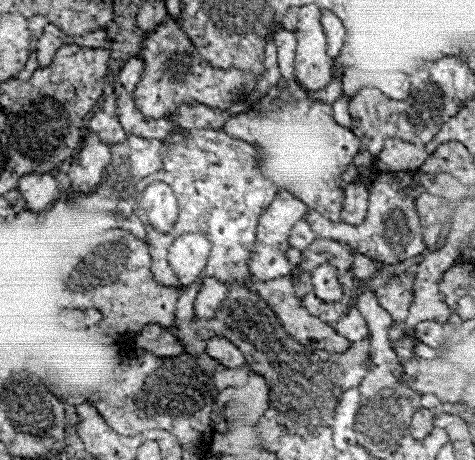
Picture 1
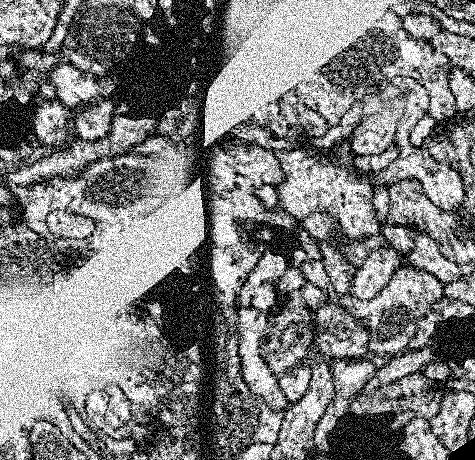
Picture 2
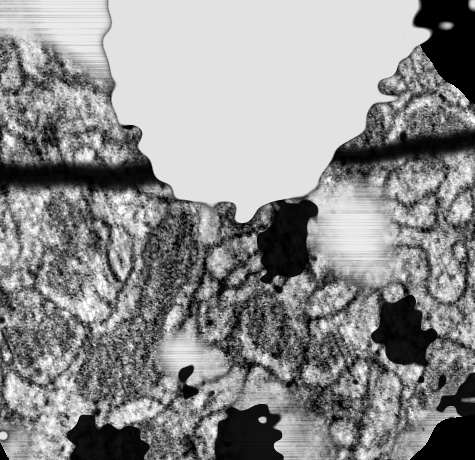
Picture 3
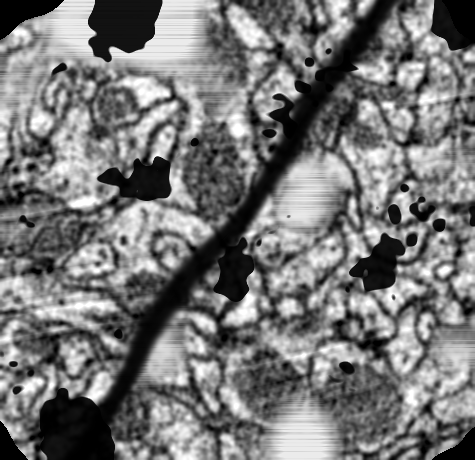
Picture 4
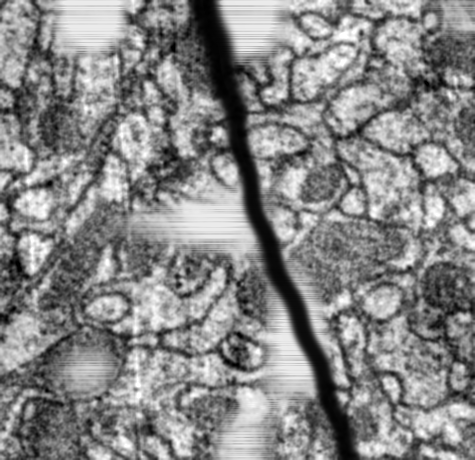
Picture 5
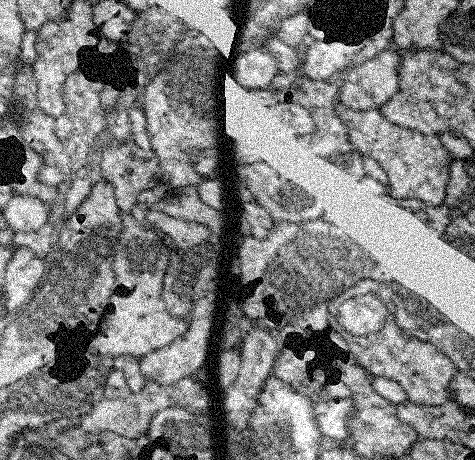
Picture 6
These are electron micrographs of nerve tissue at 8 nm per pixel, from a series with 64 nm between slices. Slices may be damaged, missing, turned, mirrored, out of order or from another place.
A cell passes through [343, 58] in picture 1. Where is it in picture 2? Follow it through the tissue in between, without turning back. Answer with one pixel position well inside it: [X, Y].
[427, 125]

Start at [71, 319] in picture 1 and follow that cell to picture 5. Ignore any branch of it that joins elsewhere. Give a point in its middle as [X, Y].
[107, 308]

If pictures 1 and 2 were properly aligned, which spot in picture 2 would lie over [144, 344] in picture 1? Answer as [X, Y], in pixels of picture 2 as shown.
[151, 309]

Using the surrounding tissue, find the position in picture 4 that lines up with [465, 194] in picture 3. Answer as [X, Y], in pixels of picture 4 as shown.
[422, 326]

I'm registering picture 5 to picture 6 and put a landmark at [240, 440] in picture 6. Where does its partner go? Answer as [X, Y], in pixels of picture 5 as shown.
[310, 413]

